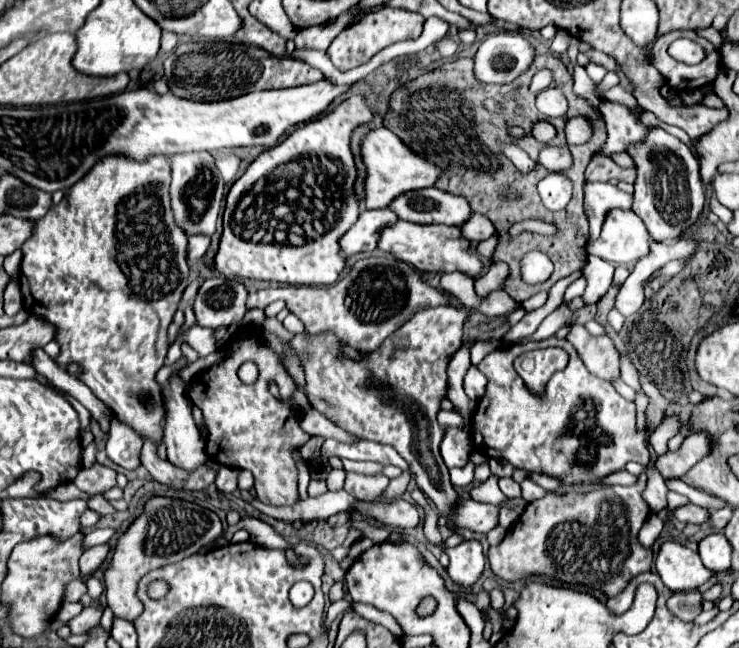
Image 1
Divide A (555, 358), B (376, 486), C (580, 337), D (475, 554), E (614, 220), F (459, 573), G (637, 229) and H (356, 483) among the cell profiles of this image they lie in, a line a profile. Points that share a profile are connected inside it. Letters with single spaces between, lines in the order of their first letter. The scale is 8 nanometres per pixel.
A
B H
C
D F
E G

